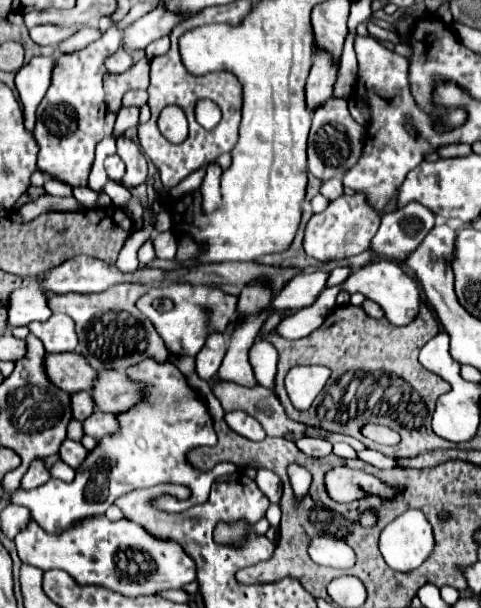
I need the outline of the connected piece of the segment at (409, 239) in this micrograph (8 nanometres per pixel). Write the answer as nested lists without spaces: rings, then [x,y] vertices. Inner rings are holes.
[[[408,203],[402,209],[384,213],[370,251],[380,251],[380,257],[402,263],[412,251],[418,249],[432,227],[434,215],[420,203]]]

